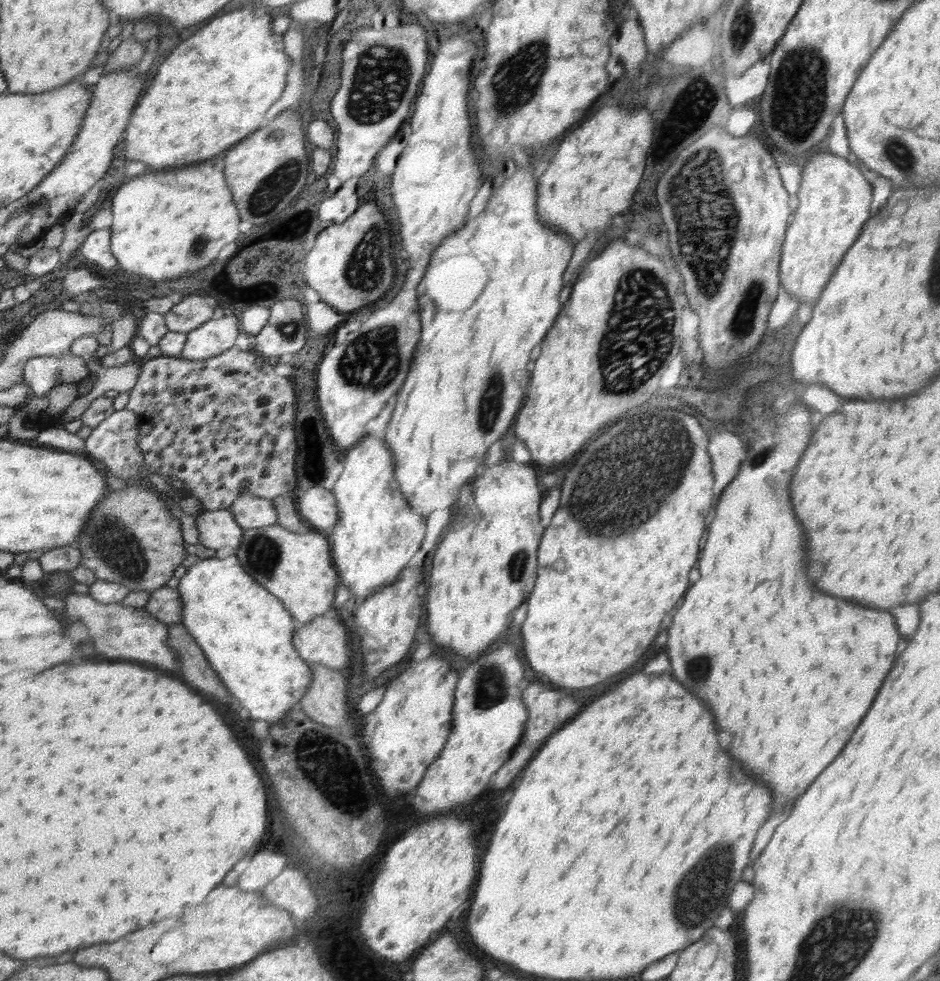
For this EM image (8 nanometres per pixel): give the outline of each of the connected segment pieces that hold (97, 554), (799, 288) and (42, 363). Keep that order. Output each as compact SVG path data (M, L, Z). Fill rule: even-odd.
M142 485L127 486L124 490L111 491L97 508L94 508L88 526L76 540L77 549L82 552L80 566L94 572L96 578L118 583L132 591L150 591L164 588L174 568L184 560L186 550L182 542L180 522L170 516L166 504L158 498L158 492Z
M828 151L814 154L810 162L804 166L802 180L793 200L794 218L786 229L779 264L780 285L784 287L788 296L797 298L801 304L819 299L824 287L838 268L839 262L842 262L846 251L856 242L863 226L870 218L872 187L862 174L863 168L853 158L842 158Z
M64 355L60 358L56 358L55 356L43 356L36 357L30 360L28 364L26 364L24 368L24 379L31 380L31 392L34 397L42 398L46 393L49 392L50 389L55 387L56 380L60 383L79 383L82 379L87 377L90 374L88 369L86 368L86 359L81 356L72 355Z

